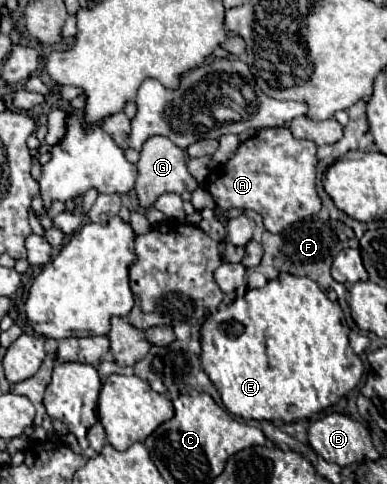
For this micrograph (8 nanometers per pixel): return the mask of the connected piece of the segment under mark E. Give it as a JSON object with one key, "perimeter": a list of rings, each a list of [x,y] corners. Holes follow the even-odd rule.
{"perimeter":[[[281,272],[275,278],[267,278],[267,284],[263,288],[249,289],[247,294],[243,297],[236,298],[233,303],[222,307],[221,310],[217,310],[215,314],[211,314],[203,328],[201,328],[201,346],[203,346],[203,352],[201,352],[201,366],[203,370],[207,372],[207,376],[211,378],[211,382],[217,386],[219,394],[221,394],[221,400],[225,404],[225,408],[233,414],[233,416],[239,416],[243,420],[283,420],[283,422],[297,422],[297,420],[307,420],[311,418],[313,414],[333,406],[339,402],[341,396],[345,396],[347,392],[351,392],[359,380],[361,380],[361,374],[363,374],[363,362],[361,358],[351,350],[349,346],[349,340],[347,340],[347,334],[349,334],[349,326],[345,322],[345,314],[341,310],[341,306],[337,302],[331,302],[323,290],[311,280],[311,278],[299,278],[299,276],[293,276],[293,274],[287,274],[287,272]],[[237,323],[242,324],[242,330],[237,330]]]}

